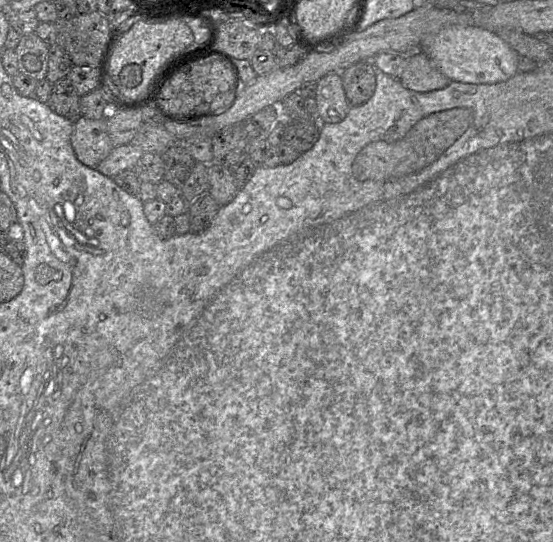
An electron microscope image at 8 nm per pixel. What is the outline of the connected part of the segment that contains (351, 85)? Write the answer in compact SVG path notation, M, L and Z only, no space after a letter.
M371 61L357 62L340 72L346 98L351 106L366 103L376 88L376 68Z

